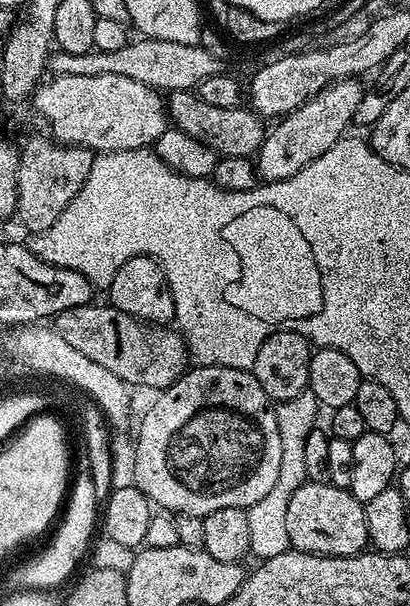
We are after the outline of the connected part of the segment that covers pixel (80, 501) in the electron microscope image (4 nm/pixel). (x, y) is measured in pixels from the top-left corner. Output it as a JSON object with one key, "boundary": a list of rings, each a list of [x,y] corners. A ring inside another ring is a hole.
{"boundary":[[[82,457],[79,458],[79,463],[77,460],[76,474],[73,476],[72,486],[69,488],[64,510],[49,536],[50,544],[39,555],[34,553],[29,556],[30,567],[26,567],[26,583],[30,584],[32,589],[57,589],[63,586],[67,582],[66,578],[77,569],[78,562],[85,555],[87,558],[92,547],[92,540],[96,535],[96,524],[99,519],[100,500],[96,497],[89,461]]]}

